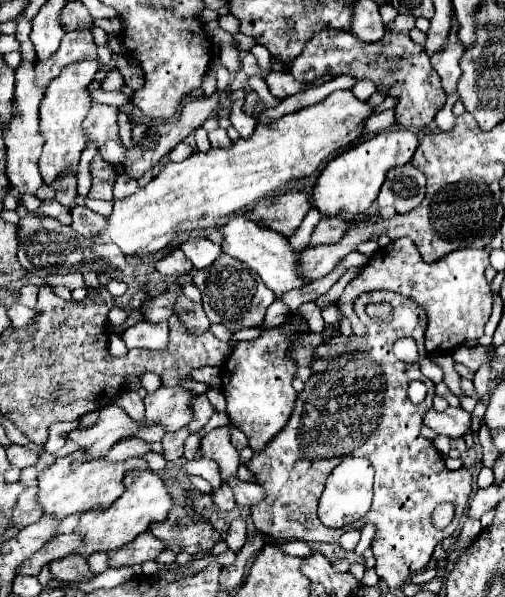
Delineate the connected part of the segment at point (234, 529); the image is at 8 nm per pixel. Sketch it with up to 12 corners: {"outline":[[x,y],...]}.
{"outline":[[233,520],[223,536],[235,554],[243,548],[245,520]]}

